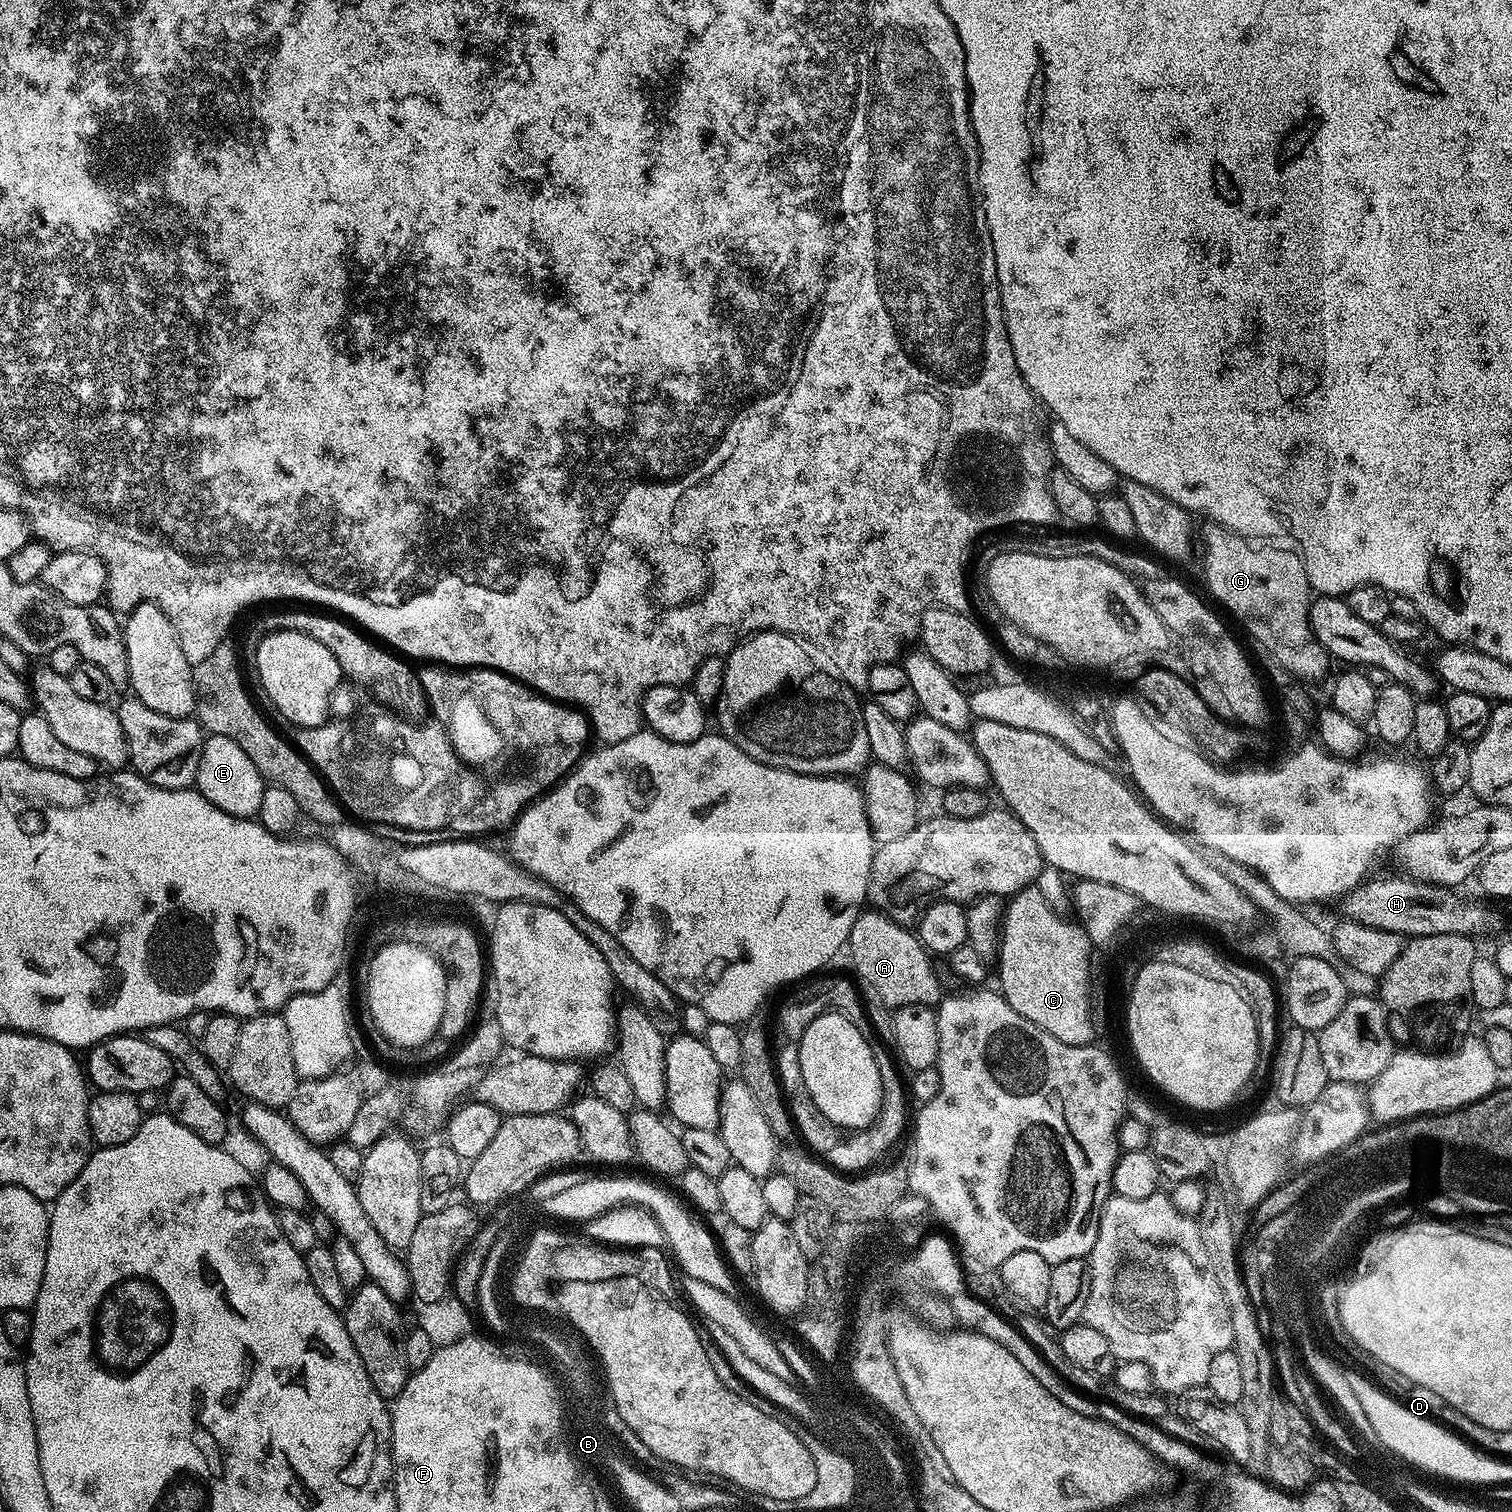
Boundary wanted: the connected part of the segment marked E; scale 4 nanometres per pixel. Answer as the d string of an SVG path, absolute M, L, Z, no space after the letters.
M205 735L202 754L198 758L195 791L202 794L218 810L231 816L255 817L258 805L262 802L262 794L266 787L264 775L250 762L250 757L242 751L242 746L230 738Z

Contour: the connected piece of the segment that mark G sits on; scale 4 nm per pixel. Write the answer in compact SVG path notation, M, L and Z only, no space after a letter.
M1219 526L1211 530L1213 532L1204 536L1204 576L1208 579L1213 598L1221 600L1244 623L1245 630L1269 652L1269 657L1284 666L1299 681L1322 679L1328 672L1330 655L1312 632L1310 589L1299 555L1295 551L1287 552L1284 548L1255 548L1252 545L1255 543Z

